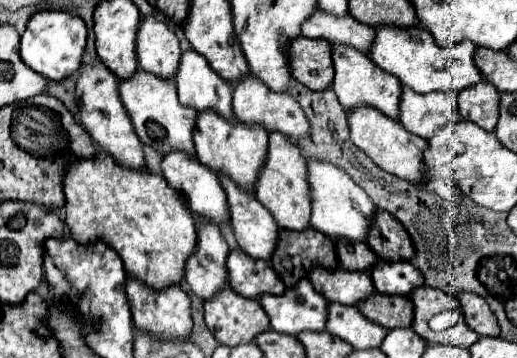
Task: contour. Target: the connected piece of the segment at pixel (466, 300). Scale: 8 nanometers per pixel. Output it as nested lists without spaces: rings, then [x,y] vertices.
[[[460,293],[458,301],[460,301],[464,321],[472,331],[476,331],[478,335],[484,335],[484,337],[498,337],[500,335],[498,321],[496,321],[494,313],[490,311],[490,307],[486,305],[486,301],[482,301],[480,295]]]

